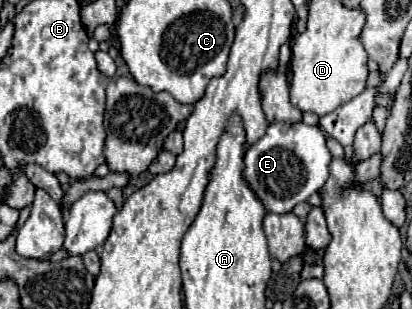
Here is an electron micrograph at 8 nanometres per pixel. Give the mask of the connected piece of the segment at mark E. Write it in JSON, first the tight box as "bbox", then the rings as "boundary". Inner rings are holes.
{"bbox":[244,121,332,213],"boundary":[[[276,121],[276,123],[270,123],[264,137],[260,137],[246,151],[244,177],[248,179],[250,187],[254,189],[254,193],[258,195],[258,199],[264,203],[264,207],[270,213],[290,213],[294,205],[304,203],[312,193],[316,193],[326,183],[330,159],[332,159],[332,155],[326,149],[326,139],[324,139],[324,133],[320,131],[320,127],[310,127],[302,121],[298,121],[298,123]]]}

